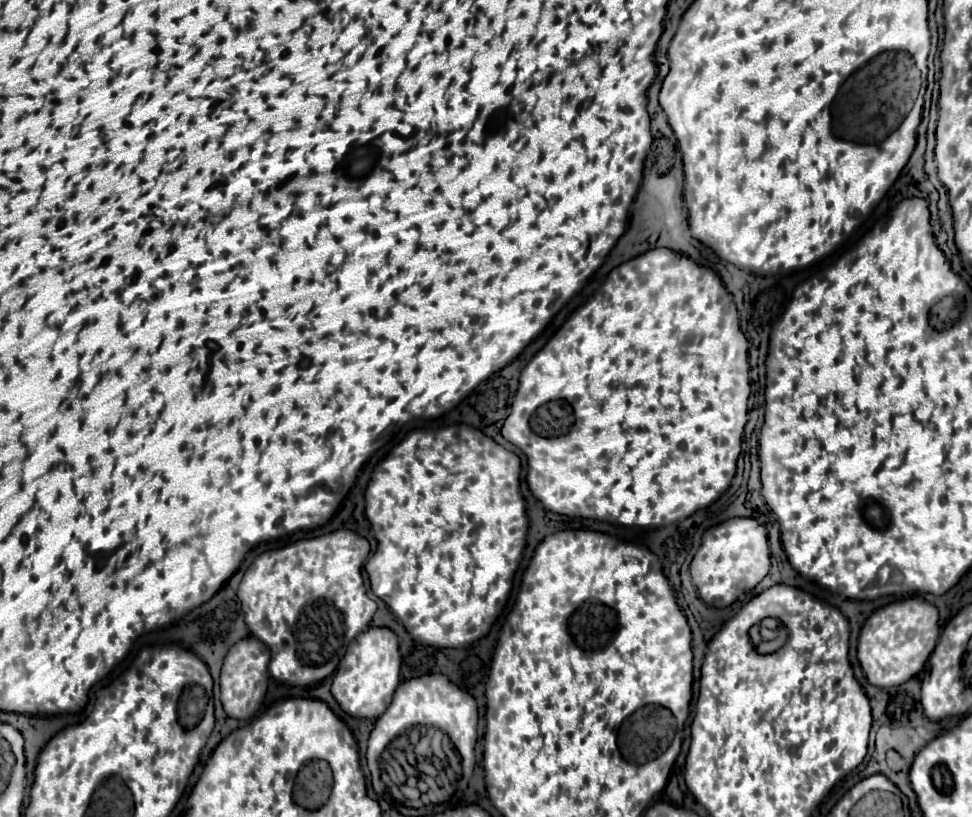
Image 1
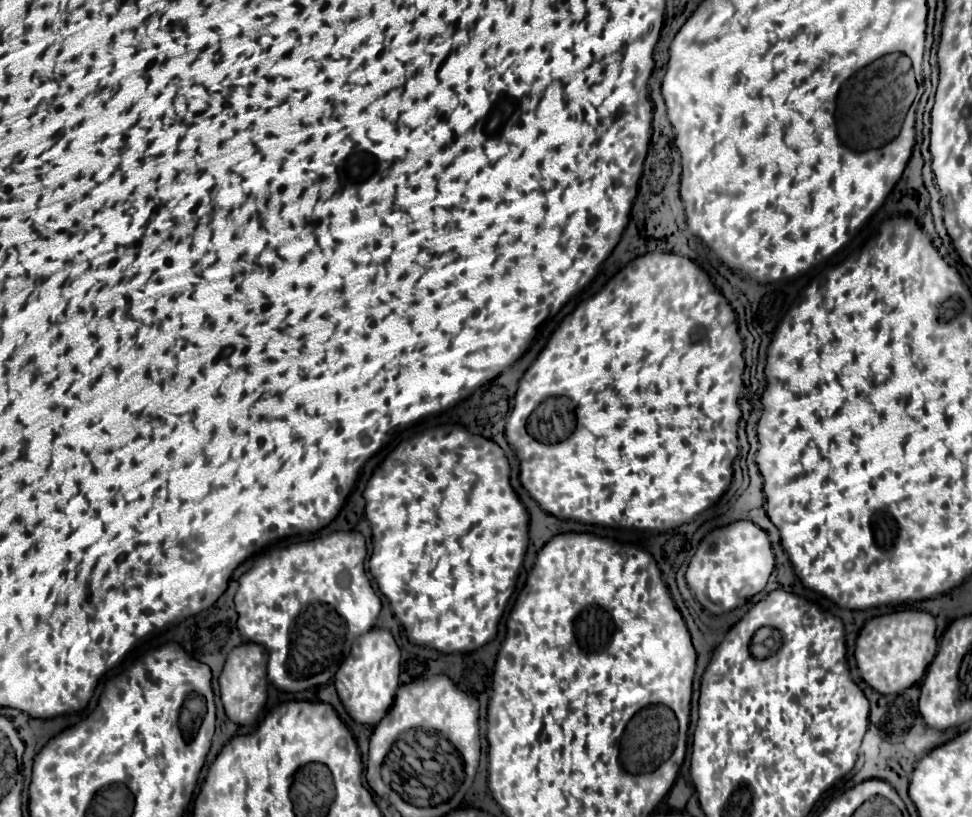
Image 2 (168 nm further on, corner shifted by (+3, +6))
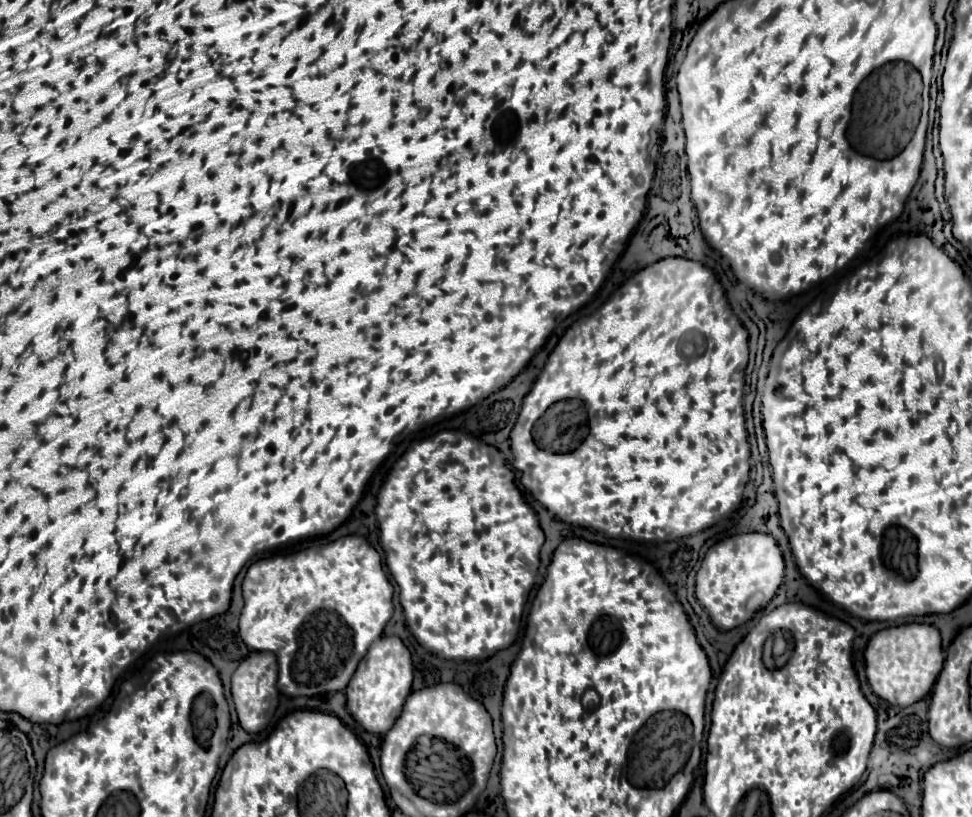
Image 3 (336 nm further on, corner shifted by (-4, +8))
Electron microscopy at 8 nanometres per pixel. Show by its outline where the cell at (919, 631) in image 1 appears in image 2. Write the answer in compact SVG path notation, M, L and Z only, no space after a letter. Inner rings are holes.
M896 610L890 614L874 616L870 618L864 628L858 634L856 640L856 662L860 668L860 676L864 678L866 684L870 684L874 690L882 694L898 694L900 690L906 690L908 686L914 686L922 680L924 670L932 662L936 654L936 622L934 616L926 610Z

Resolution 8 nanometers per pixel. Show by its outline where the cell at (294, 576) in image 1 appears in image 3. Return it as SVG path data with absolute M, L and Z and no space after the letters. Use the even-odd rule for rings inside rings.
M345 536L327 546L309 546L297 554L253 562L243 580L243 600L245 606L239 618L241 640L249 650L273 652L277 656L277 688L293 698L345 690L359 660L381 638L385 624L393 616L393 586L383 572L379 552L363 536Z

